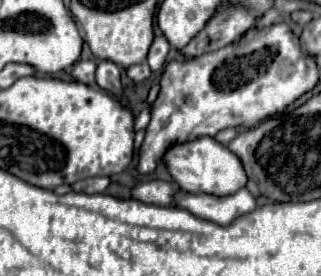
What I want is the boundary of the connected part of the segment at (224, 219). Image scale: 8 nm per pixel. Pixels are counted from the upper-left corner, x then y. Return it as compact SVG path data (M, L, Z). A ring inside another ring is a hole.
M247 188L239 190L235 196L211 196L211 194L189 194L177 190L173 196L173 206L189 210L191 214L215 222L219 226L229 226L239 216L253 212L257 202Z

